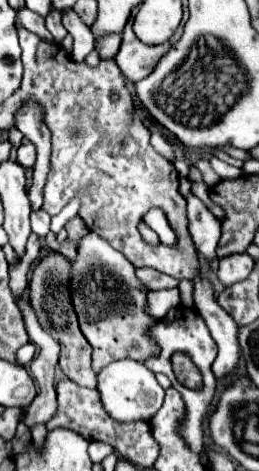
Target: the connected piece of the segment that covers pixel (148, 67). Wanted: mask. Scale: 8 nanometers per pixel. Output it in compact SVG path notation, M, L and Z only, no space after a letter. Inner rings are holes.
M132 17L124 29L122 35L122 45L114 57L114 61L118 63L120 71L130 79L130 81L140 81L146 75L150 75L154 71L154 67L158 65L158 61L168 53L168 49L172 47L172 41L176 43L182 35L182 29L178 29L174 33L174 37L162 45L146 45L142 43L134 31L132 31Z

